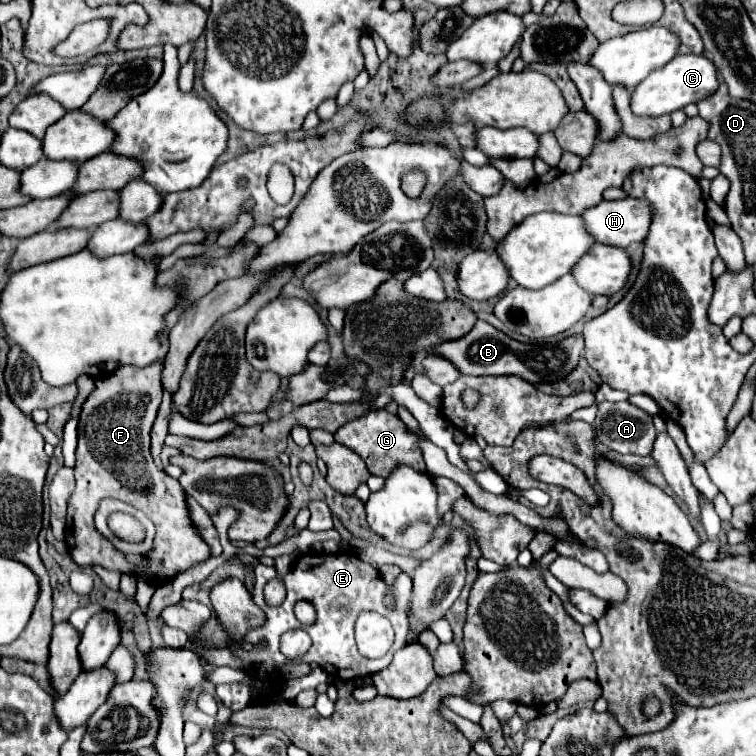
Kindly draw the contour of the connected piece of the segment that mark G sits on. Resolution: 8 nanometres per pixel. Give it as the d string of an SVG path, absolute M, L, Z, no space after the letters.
M371 409L357 421L345 423L343 427L339 427L339 431L335 431L335 441L355 451L365 461L371 475L379 475L385 479L395 471L397 465L407 465L413 467L415 471L425 471L417 435L407 431L405 423L397 415L391 415L385 409Z

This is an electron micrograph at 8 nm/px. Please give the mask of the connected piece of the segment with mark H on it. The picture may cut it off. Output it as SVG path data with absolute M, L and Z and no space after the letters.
M631 197L621 201L601 201L599 205L587 209L581 217L587 223L587 231L591 231L597 243L607 243L613 247L627 249L633 243L645 241L651 225L651 203L647 203L645 199L631 199Z

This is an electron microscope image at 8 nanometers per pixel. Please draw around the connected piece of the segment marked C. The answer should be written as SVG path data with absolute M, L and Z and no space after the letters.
M677 55L667 67L661 67L659 71L653 71L639 87L635 87L631 97L631 109L635 115L669 115L677 109L683 109L689 103L697 103L709 95L713 95L719 87L719 75L715 71L715 65L703 57L703 55Z

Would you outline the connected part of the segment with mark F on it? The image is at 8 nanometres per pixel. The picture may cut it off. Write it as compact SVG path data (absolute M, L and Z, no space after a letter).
M153 363L151 367L121 367L115 369L113 375L105 379L95 379L95 391L89 395L89 399L81 407L81 417L79 417L79 445L77 445L77 467L75 467L75 491L67 499L67 533L65 541L69 545L69 555L77 561L81 567L89 567L93 563L109 569L109 571L119 571L119 573L137 573L133 565L127 563L125 555L121 551L115 551L111 543L95 529L93 525L93 515L97 511L97 503L103 497L115 497L123 503L129 503L137 509L141 509L157 527L155 535L155 545L151 555L145 557L145 567L143 573L147 577L155 579L171 579L177 573L209 559L209 547L207 543L199 537L197 529L193 527L185 503L185 493L181 491L179 481L169 477L163 469L159 469L149 453L149 431L155 421L159 403L161 403L161 367L159 363Z

